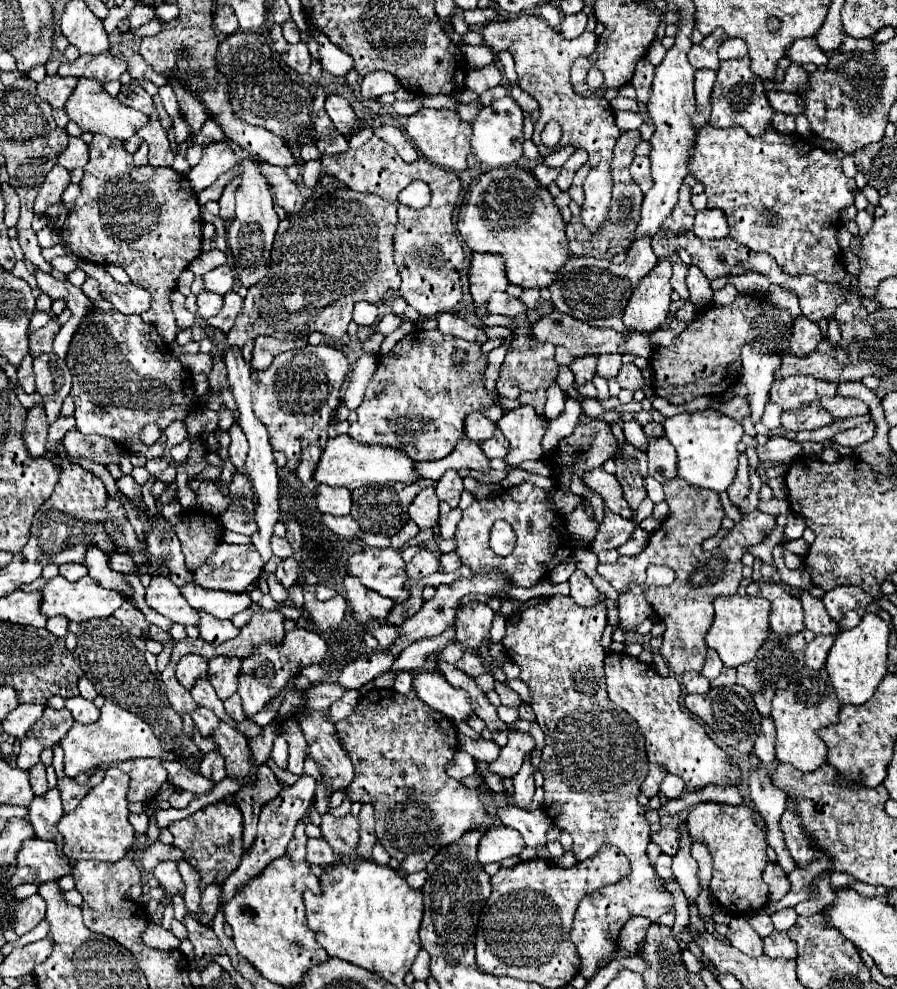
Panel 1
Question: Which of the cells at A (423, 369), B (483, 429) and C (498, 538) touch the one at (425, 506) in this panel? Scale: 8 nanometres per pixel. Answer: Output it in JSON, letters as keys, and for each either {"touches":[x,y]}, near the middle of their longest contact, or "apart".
{"A":"apart","B":"apart","C":"apart"}

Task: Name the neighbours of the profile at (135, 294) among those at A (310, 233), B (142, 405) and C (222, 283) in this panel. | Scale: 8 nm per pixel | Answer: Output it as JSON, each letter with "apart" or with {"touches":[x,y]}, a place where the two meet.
{"A":"apart","B":{"touches":[125,314]},"C":"apart"}

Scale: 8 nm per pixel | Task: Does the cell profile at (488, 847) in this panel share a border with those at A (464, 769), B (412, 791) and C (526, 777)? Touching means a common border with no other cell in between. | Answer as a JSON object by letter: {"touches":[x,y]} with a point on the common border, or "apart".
{"A":"apart","B":{"touches":[493,827]},"C":"apart"}

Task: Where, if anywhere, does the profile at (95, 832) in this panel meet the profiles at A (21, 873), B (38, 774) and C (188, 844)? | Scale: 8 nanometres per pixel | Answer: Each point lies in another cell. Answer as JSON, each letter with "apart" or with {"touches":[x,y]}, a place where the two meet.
{"A":{"touches":[66,857]},"B":"apart","C":"apart"}

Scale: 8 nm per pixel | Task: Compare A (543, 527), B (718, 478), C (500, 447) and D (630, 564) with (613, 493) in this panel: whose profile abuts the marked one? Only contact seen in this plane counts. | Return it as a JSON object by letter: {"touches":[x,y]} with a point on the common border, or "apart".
{"A":"apart","B":"apart","C":"apart","D":"apart"}

